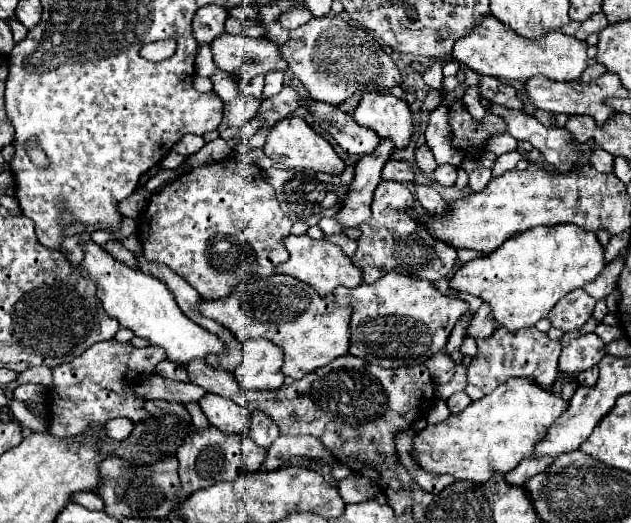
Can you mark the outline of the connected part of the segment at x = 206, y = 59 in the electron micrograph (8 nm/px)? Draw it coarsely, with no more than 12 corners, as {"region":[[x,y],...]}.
{"region":[[199,45],[195,75],[211,77],[219,67],[213,63],[211,47]]}

